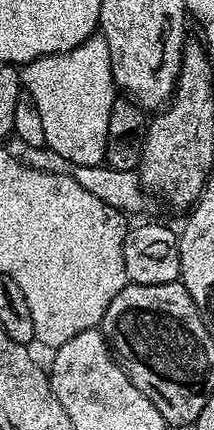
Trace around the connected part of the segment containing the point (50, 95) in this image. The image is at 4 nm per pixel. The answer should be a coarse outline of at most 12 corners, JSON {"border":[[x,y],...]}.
{"border":[[100,34],[20,68],[45,145],[105,163],[118,97]]}

